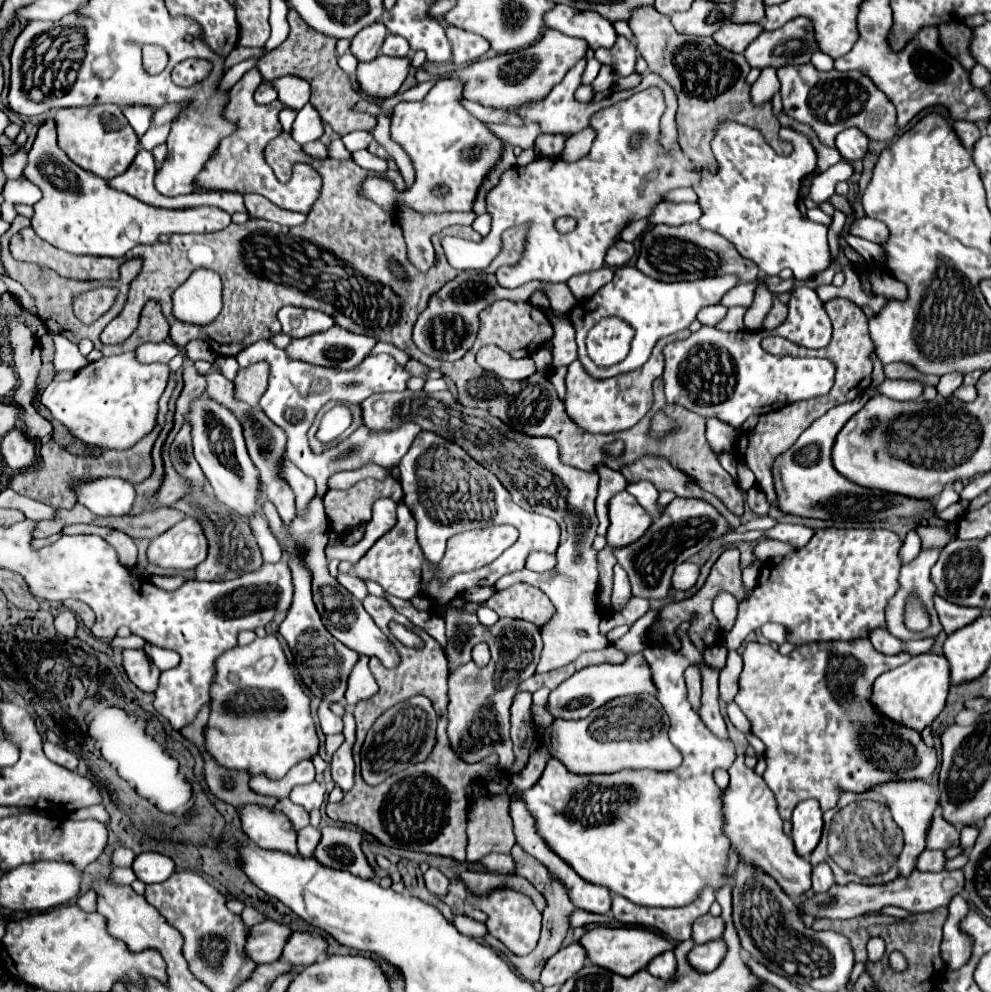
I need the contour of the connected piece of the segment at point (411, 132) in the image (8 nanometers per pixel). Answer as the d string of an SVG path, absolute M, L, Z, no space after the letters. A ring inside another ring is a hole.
M443 80L437 82L429 94L421 102L401 102L395 106L393 118L391 118L391 138L401 144L407 154L413 160L417 180L409 192L399 194L399 198L419 212L467 212L473 210L473 202L477 198L477 192L491 172L491 168L501 160L505 144L497 138L487 124L479 122L475 116L471 116L463 108L463 82L461 80ZM439 188L445 188L445 194L437 194Z

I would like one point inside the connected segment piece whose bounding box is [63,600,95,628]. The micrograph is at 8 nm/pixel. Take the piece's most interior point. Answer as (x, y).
(81, 608)

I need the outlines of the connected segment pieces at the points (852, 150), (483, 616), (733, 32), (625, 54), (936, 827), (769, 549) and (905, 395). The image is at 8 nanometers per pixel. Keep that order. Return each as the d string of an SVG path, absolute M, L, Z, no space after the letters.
M847 128L847 130L839 132L837 140L835 140L837 150L849 162L861 160L865 156L865 152L867 152L867 144L869 144L869 138L857 128Z
M477 604L477 616L479 616L481 624L485 624L485 626L495 624L497 618L499 618L499 616L497 616L489 606L485 606L485 604Z
M723 24L721 32L715 32L713 38L717 40L717 44L721 44L723 48L729 48L731 52L743 52L759 34L763 32L761 24Z
M617 36L615 44L611 48L599 48L599 50L595 50L595 58L601 64L613 66L613 70L617 72L617 76L629 76L635 70L637 48L625 36Z
M935 814L927 834L927 848L947 850L951 846L959 846L959 830L953 824L949 824L941 814Z
M761 538L755 548L753 548L753 554L755 554L755 560L759 562L769 562L773 558L779 558L779 556L787 556L789 552L793 552L795 548L791 544L783 544L783 542L777 542L777 540L771 540L771 538Z
M885 378L875 390L893 400L917 400L923 394L925 384L919 380L889 380Z

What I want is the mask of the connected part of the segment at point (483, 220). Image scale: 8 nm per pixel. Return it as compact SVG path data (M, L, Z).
M489 214L477 216L477 220L473 222L473 228L475 228L481 236L487 236L489 230L491 230L491 216L489 216Z

